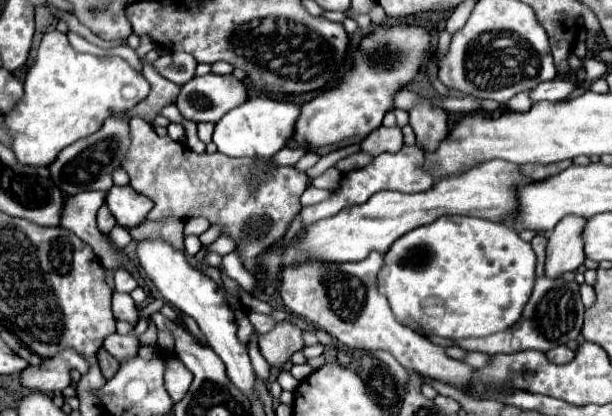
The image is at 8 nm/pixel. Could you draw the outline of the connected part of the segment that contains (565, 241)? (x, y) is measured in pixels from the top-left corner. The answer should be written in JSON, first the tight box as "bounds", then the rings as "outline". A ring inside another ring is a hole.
{"bounds":[544,217,586,279],"outline":[[[564,217],[550,233],[548,233],[548,247],[546,247],[546,265],[544,265],[544,271],[546,271],[546,277],[550,279],[556,279],[556,277],[562,277],[564,273],[568,271],[576,271],[582,263],[584,263],[584,255],[582,255],[582,225],[586,221],[578,221],[576,217]]]}

